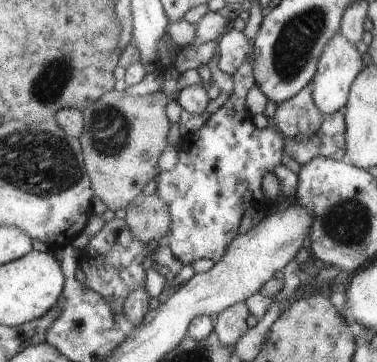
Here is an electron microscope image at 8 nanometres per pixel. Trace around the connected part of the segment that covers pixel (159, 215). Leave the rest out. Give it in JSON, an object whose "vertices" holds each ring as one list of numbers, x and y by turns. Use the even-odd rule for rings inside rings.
{"vertices":[[157,192,150,196,140,194,128,207,128,213,125,217,131,232,141,239,145,244,149,244,151,240,159,240,163,236,169,234,172,229,172,214,168,204,163,200]]}

